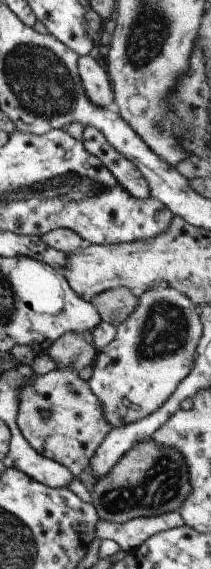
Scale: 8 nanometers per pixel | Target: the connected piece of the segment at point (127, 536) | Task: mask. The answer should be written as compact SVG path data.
M179 511L148 518L133 518L122 524L99 520L95 538L113 539L120 549L126 552L138 551L140 545L153 534L183 525L184 521Z

